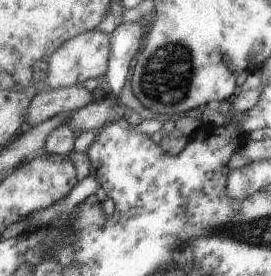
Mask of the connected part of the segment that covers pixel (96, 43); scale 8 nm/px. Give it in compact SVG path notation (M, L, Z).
M93 29L73 37L64 42L46 60L49 64L49 75L44 81L43 78L36 82L38 92L45 89L58 89L73 85L80 85L88 78L102 78L108 69L110 57L110 34L101 30Z

